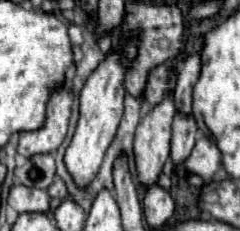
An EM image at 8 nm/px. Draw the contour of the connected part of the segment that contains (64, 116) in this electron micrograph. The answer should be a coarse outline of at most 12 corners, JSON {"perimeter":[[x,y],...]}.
{"perimeter":[[52,93],[44,127],[20,133],[18,153],[54,153],[66,137],[72,95]]}

